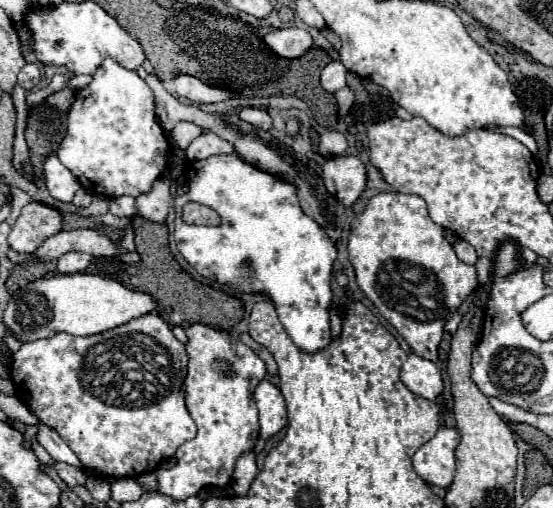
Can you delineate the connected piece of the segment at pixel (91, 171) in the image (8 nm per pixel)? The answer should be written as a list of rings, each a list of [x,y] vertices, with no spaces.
[[[104,59],[92,75],[90,85],[76,91],[76,99],[68,111],[68,131],[56,155],[90,195],[138,197],[148,193],[152,183],[166,170],[169,148],[169,140],[164,137],[164,131],[154,115],[154,95],[150,87],[136,73],[120,67],[114,59]]]

